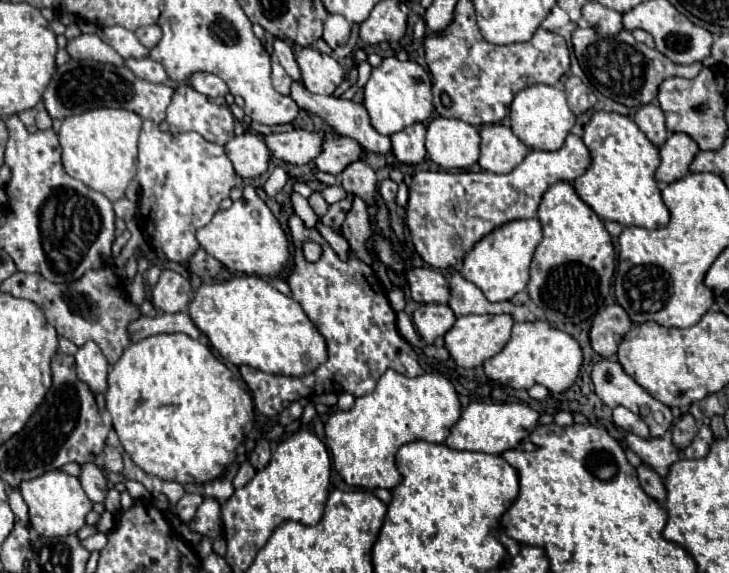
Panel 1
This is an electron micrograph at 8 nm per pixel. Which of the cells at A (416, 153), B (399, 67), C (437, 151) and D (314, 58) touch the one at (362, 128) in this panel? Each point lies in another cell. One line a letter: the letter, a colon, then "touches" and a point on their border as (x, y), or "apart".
A: touches (391, 143)
B: touches (370, 121)
C: apart
D: touches (314, 92)

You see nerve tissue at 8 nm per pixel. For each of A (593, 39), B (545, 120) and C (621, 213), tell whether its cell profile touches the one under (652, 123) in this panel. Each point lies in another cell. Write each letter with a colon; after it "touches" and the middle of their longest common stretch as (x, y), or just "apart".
A: touches (646, 104)
B: apart
C: touches (644, 133)

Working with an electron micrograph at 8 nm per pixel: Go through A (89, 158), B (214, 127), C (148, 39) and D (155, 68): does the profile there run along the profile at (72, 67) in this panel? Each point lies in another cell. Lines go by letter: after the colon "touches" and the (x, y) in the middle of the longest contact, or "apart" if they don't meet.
A: touches (109, 107)
B: touches (170, 102)
C: apart
D: touches (144, 78)

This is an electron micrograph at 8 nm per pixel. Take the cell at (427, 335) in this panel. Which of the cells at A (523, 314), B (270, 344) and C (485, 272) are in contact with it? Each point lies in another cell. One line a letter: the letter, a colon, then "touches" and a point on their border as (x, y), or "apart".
A: touches (452, 310)
B: apart
C: apart

